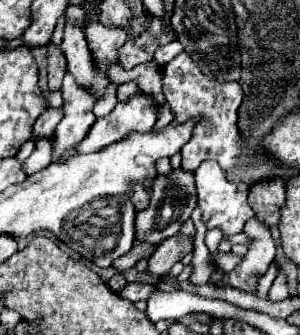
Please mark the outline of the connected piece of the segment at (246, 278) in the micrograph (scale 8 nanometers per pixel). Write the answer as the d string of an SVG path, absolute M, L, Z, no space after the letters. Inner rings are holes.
M252 218L246 224L244 232L254 238L254 242L250 244L250 252L242 258L242 262L232 272L226 272L216 286L218 288L232 286L232 288L256 294L258 280L266 274L268 264L272 262L272 252L276 252L276 248L274 248L270 230L264 224L256 222L256 218Z

